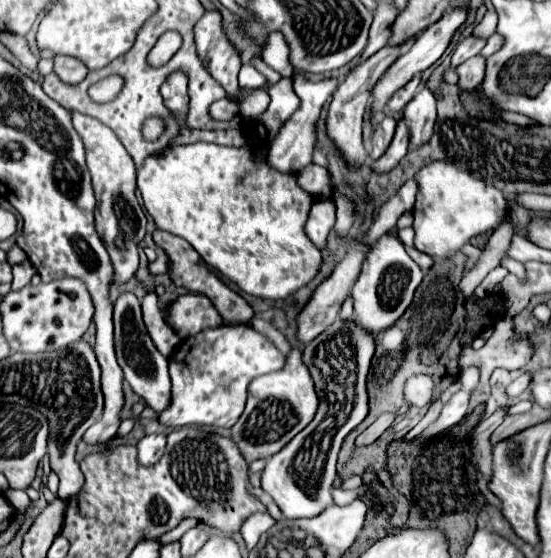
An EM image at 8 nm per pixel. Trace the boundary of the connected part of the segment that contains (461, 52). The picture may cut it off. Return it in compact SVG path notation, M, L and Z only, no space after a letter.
M473 36L465 38L465 40L457 46L457 50L453 52L453 58L451 58L451 70L455 70L455 68L457 68L459 64L463 64L467 58L479 54L483 46L485 46L485 40L479 40L479 38L473 38Z

